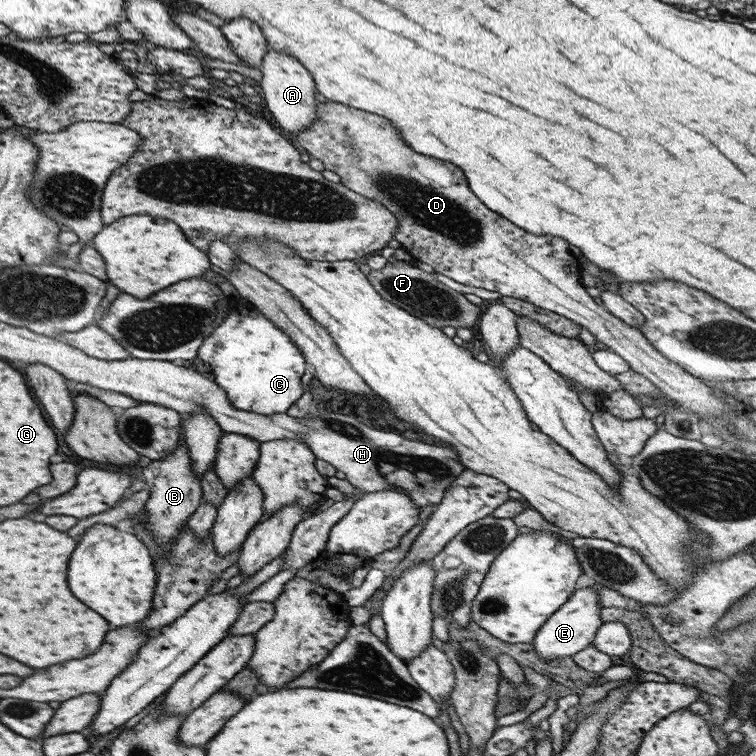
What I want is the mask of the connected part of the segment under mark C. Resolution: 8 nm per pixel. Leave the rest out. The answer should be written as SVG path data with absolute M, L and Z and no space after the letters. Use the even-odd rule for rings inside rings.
M246 303L227 304L222 322L199 344L195 365L211 372L209 377L223 389L235 410L261 416L283 414L305 392L301 388L304 360L297 346L259 310Z

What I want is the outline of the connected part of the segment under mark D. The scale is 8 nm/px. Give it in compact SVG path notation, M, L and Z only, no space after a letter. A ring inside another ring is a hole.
M331 101L316 103L315 122L309 128L295 134L295 141L306 150L307 154L321 161L324 170L335 172L343 186L378 202L391 211L398 227L398 230L393 231L393 240L397 240L400 248L410 254L413 261L425 262L434 272L448 276L455 282L493 290L501 296L511 296L511 298L531 302L535 306L581 325L593 334L598 345L620 356L627 362L630 370L655 385L669 401L701 418L701 425L705 431L719 436L721 440L731 444L733 451L744 452L737 444L740 438L734 436L731 425L729 425L729 420L735 417L738 411L730 410L724 404L724 399L714 396L710 387L706 386L703 381L694 378L687 371L683 371L681 366L661 356L637 327L627 325L615 315L607 312L604 307L598 306L587 295L585 287L581 284L580 263L569 253L569 244L563 238L548 234L531 234L489 210L469 192L465 178L457 166L413 152L401 140L397 128L379 115Z

